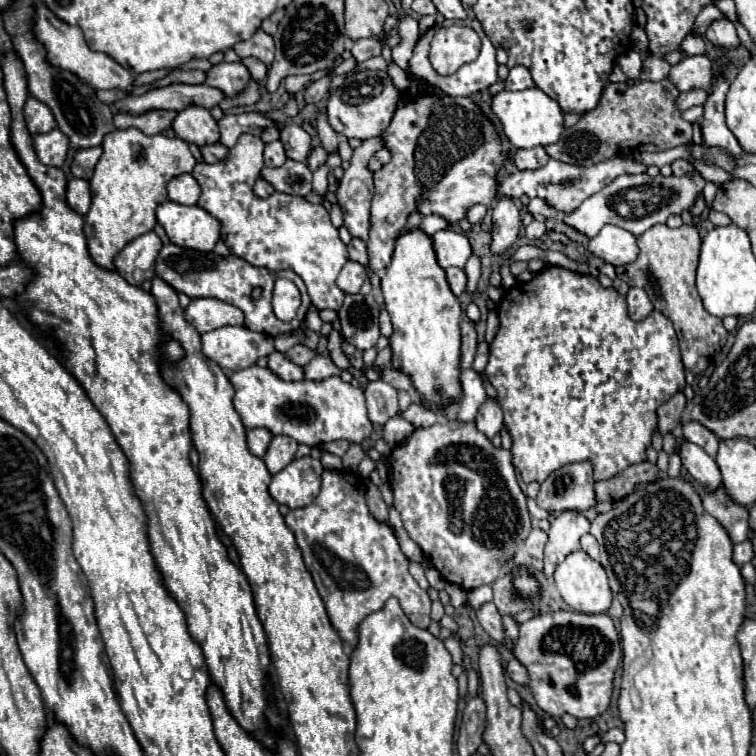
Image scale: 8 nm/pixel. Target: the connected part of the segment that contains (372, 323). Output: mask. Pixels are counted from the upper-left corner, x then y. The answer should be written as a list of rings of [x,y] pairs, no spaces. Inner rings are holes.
[[[349,294],[343,304],[339,314],[339,324],[341,324],[341,334],[343,338],[353,344],[357,350],[369,350],[377,344],[377,338],[381,336],[379,332],[379,302],[367,294]]]

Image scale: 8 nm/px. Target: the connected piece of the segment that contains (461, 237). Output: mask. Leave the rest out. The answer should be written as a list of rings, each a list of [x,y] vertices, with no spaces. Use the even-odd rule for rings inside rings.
[[[447,228],[447,230],[435,232],[431,238],[433,238],[435,256],[441,268],[449,268],[449,266],[463,268],[465,266],[467,258],[471,256],[471,244],[463,232]]]

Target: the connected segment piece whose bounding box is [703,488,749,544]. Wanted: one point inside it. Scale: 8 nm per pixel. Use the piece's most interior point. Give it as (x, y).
(733, 518)

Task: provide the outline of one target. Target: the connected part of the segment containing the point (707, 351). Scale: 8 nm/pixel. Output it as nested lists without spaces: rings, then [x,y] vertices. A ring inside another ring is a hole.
[[[657,224],[637,238],[639,256],[633,264],[619,266],[617,276],[629,286],[641,286],[647,290],[655,310],[663,312],[675,326],[683,364],[691,374],[703,374],[719,356],[727,342],[729,332],[721,324],[721,318],[711,316],[697,294],[695,270],[699,264],[701,238],[695,226],[683,224],[681,228],[669,228]]]

